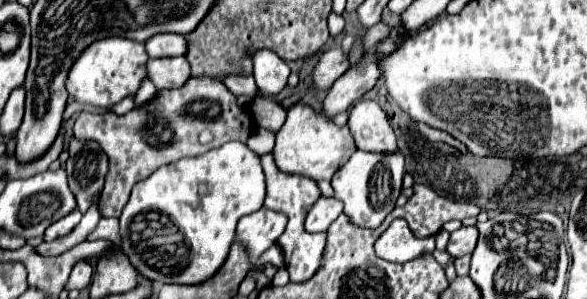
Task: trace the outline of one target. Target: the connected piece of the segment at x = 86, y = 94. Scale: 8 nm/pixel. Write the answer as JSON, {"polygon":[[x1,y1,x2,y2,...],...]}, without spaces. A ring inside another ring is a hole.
{"polygon":[[108,37,100,39,96,43,90,43,76,59,76,63,70,67,66,89,68,93,88,105,96,107,112,107,118,101,122,101,126,95,136,93,142,79,146,77,146,49,144,43,132,43,124,37]]}

